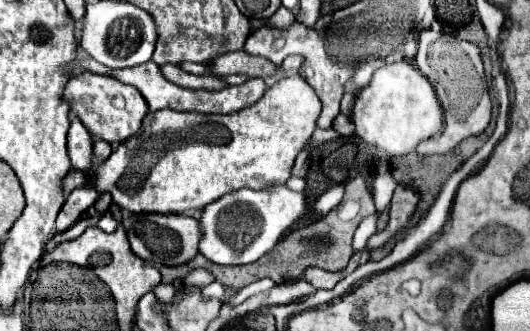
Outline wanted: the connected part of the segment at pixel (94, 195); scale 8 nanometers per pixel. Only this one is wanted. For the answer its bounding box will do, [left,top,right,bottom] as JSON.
[56,184,100,232]

